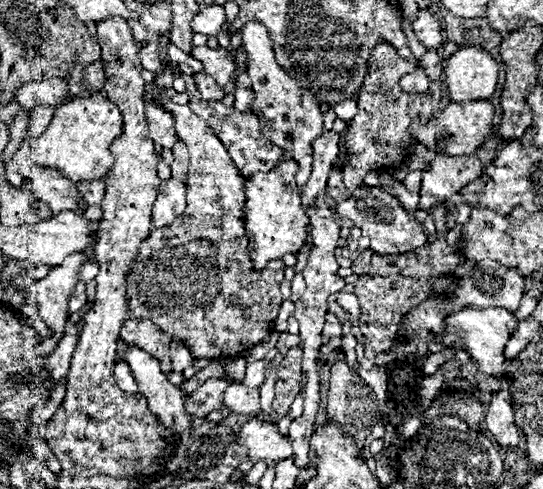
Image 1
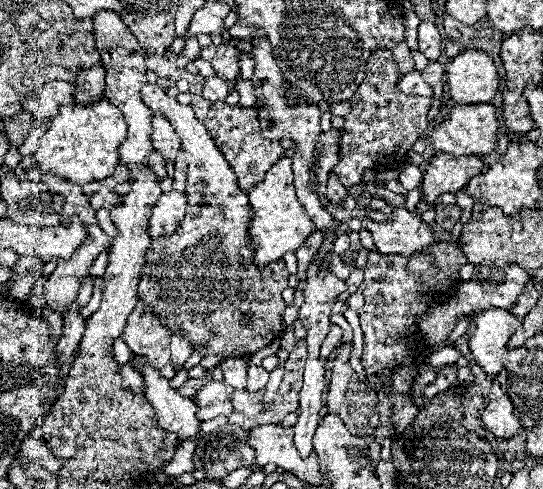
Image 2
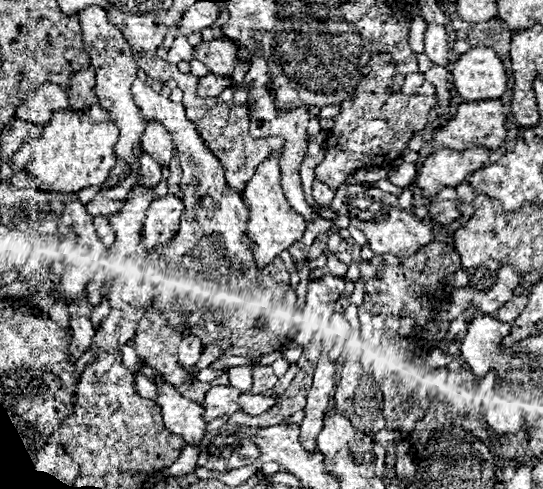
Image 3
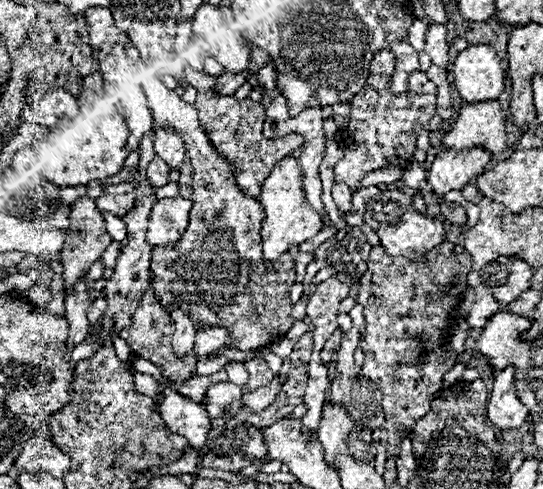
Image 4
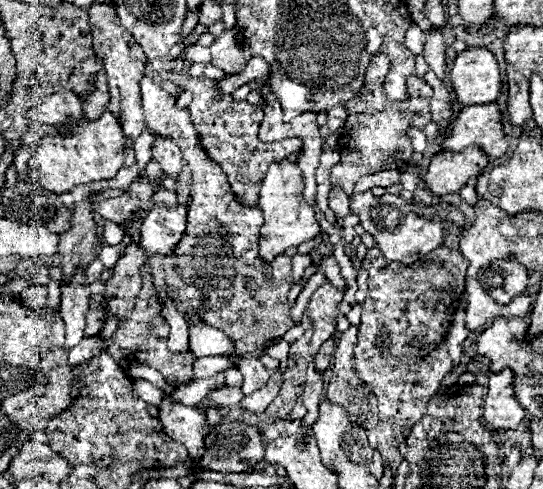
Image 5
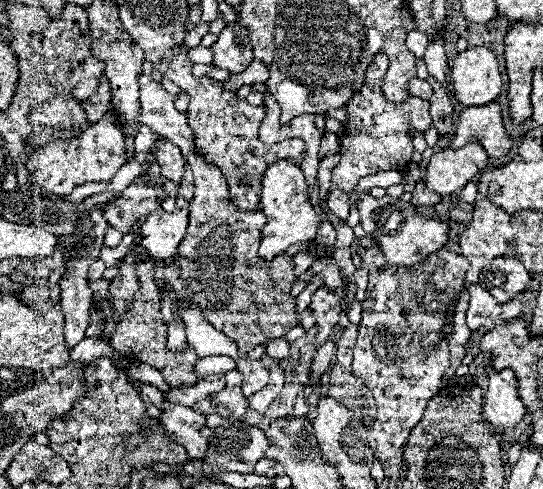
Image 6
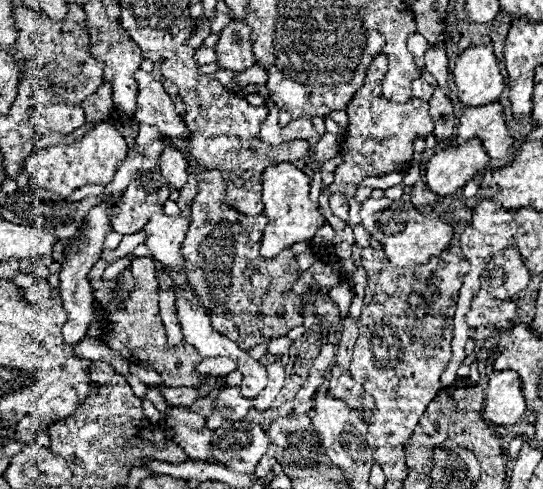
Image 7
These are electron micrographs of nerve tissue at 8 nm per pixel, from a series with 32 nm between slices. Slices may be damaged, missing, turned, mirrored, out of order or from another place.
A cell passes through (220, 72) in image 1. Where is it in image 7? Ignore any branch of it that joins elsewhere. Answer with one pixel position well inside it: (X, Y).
(235, 52)

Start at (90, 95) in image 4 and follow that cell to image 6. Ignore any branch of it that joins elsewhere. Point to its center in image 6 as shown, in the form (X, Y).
(98, 105)

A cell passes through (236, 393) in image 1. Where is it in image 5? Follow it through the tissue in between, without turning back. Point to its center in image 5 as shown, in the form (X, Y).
(259, 401)

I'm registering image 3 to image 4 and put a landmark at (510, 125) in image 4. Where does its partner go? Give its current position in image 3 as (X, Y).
(513, 122)

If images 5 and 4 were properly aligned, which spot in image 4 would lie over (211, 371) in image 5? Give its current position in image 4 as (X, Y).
(215, 368)

